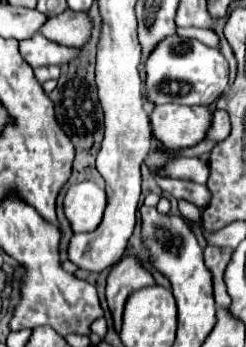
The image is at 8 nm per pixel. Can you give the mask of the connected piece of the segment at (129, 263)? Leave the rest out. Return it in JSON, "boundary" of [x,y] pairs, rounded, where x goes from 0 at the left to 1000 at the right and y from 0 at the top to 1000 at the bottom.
{"boundary":[[[512,735],[480,758],[480,769],[447,781],[439,821],[431,821],[431,862],[463,914],[472,954],[496,937],[496,896],[504,896],[512,856],[537,839],[561,839],[561,827],[602,827],[602,821],[626,821],[626,798],[610,775],[553,735]]]}

